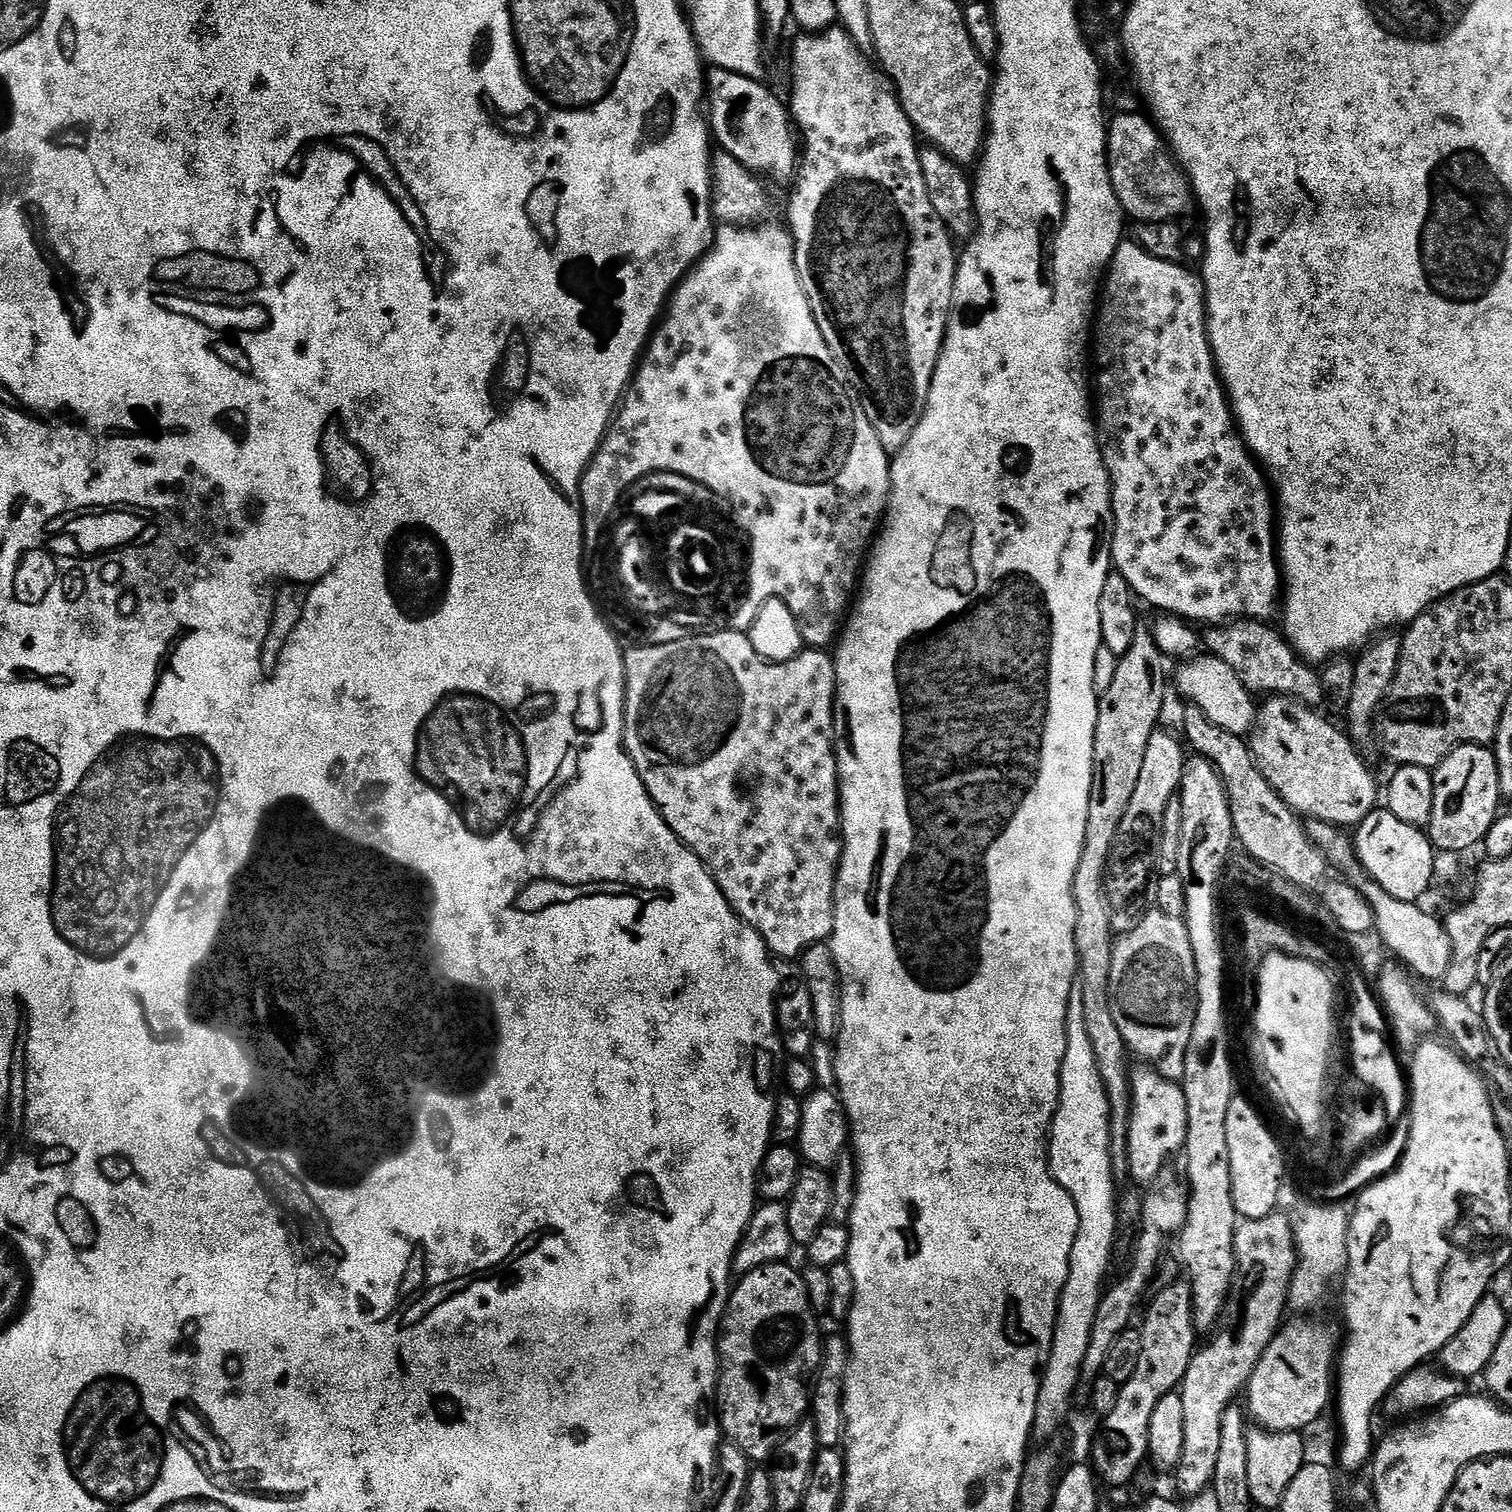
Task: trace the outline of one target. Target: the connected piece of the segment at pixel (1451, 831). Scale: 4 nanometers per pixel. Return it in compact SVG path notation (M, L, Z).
M1461 744L1434 769L1432 781L1434 782L1434 810L1426 835L1431 840L1433 849L1464 854L1475 844L1483 843L1490 826L1495 822L1502 808L1495 751L1482 744Z

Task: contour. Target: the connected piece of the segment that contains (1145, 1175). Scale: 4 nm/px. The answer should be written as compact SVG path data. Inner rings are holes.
M1133 1067L1132 1122L1128 1128L1128 1170L1137 1185L1148 1184L1164 1168L1164 1163L1184 1147L1188 1134L1188 1106L1183 1087L1168 1080L1155 1067Z

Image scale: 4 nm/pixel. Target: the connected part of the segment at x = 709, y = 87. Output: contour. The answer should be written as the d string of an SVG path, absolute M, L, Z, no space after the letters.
M712 68L706 76L706 100L710 105L710 127L719 147L729 152L734 158L738 158L742 166L765 177L773 176L776 180L791 181L798 171L798 132L794 127L789 105L785 101L783 104L766 85L760 83L764 82L751 76Z

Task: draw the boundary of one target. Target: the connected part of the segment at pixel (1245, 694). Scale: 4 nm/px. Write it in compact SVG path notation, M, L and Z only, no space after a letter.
M1200 654L1195 658L1185 659L1181 664L1184 665L1176 672L1174 688L1188 704L1198 705L1206 718L1214 722L1214 726L1222 726L1222 730L1230 730L1230 734L1235 736L1247 737L1255 729L1257 701L1253 693L1248 692L1242 682L1238 682L1238 674L1234 674L1234 670L1226 666L1226 662L1211 654Z

